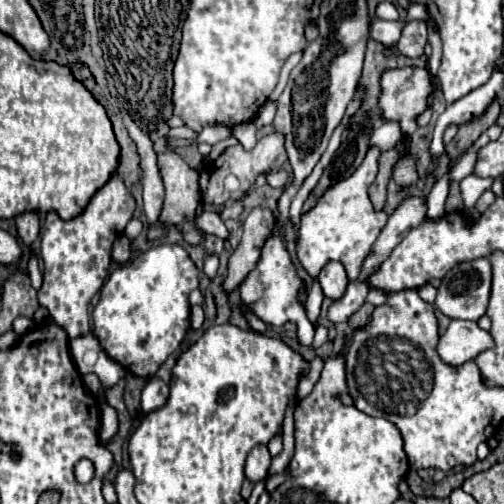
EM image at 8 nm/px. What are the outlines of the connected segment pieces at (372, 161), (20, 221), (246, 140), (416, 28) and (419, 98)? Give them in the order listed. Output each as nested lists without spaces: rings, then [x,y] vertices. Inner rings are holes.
[[[370,146],[366,152],[366,158],[354,170],[354,174],[348,176],[346,180],[334,182],[322,194],[322,200],[318,200],[318,204],[310,212],[300,216],[296,258],[300,266],[308,272],[308,276],[316,278],[318,272],[326,266],[326,262],[336,260],[336,262],[342,262],[342,266],[346,268],[350,282],[360,280],[362,264],[366,256],[370,256],[370,248],[374,240],[378,238],[378,232],[382,232],[388,220],[388,214],[384,210],[376,212],[368,198],[368,186],[374,182],[378,172],[378,158],[380,158],[380,148]]]
[[[24,212],[16,218],[16,228],[18,228],[18,236],[20,240],[30,246],[36,238],[38,238],[38,214],[34,212]]]
[[[244,122],[244,124],[238,124],[232,128],[234,132],[234,138],[246,148],[246,150],[252,150],[254,144],[256,144],[256,126],[254,122]]]
[[[412,20],[406,24],[402,30],[400,40],[396,42],[396,48],[402,56],[408,58],[420,58],[424,54],[424,44],[426,44],[426,22],[424,20]]]
[[[402,68],[402,70],[388,70],[382,76],[382,96],[380,106],[382,114],[388,120],[398,120],[402,124],[404,134],[412,134],[416,126],[416,116],[428,106],[428,96],[432,92],[432,78],[426,68]]]

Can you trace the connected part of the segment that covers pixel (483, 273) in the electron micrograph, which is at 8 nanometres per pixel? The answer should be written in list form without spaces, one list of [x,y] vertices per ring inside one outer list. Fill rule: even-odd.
[[[486,258],[458,264],[444,276],[434,304],[448,318],[462,318],[462,320],[474,320],[476,322],[486,312],[488,298],[490,298],[490,282],[492,282],[492,266]]]

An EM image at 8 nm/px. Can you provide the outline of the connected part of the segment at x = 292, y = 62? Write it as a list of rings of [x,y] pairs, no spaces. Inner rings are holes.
[[[303,51],[297,52],[289,56],[289,58],[286,60],[284,63],[284,66],[282,67],[280,71],[280,77],[279,77],[279,82],[275,88],[275,90],[272,92],[272,94],[269,96],[270,100],[277,100],[280,96],[280,94],[283,92],[284,88],[286,87],[286,84],[288,82],[289,74],[298,64],[298,62],[301,60],[303,55]]]

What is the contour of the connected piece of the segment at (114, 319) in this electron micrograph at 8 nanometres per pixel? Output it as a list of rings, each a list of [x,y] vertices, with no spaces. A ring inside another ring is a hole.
[[[160,244],[144,254],[140,254],[134,262],[116,268],[100,290],[100,302],[92,312],[94,320],[94,336],[98,338],[104,352],[122,364],[128,372],[140,378],[152,378],[160,364],[180,346],[190,328],[190,302],[188,294],[198,288],[198,268],[190,260],[188,252],[178,244]]]

